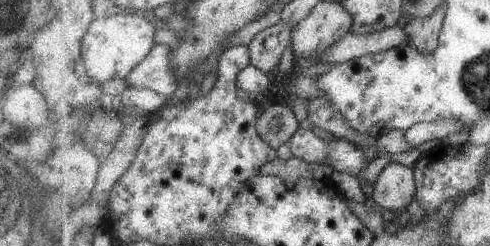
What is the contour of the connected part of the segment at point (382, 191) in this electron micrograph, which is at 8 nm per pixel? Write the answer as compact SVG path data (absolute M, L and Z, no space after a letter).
M391 162L374 186L373 199L376 207L390 209L398 214L413 203L417 192L416 170Z

